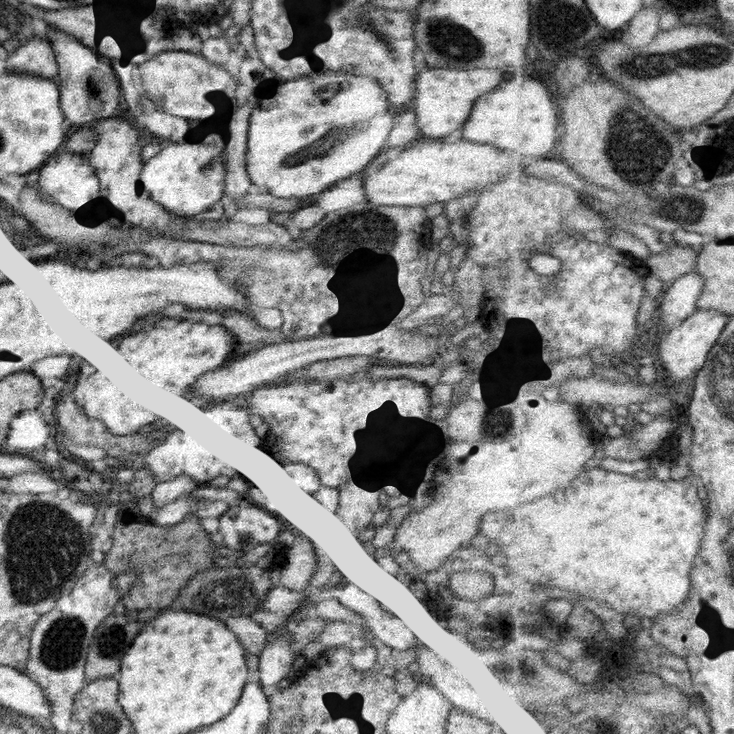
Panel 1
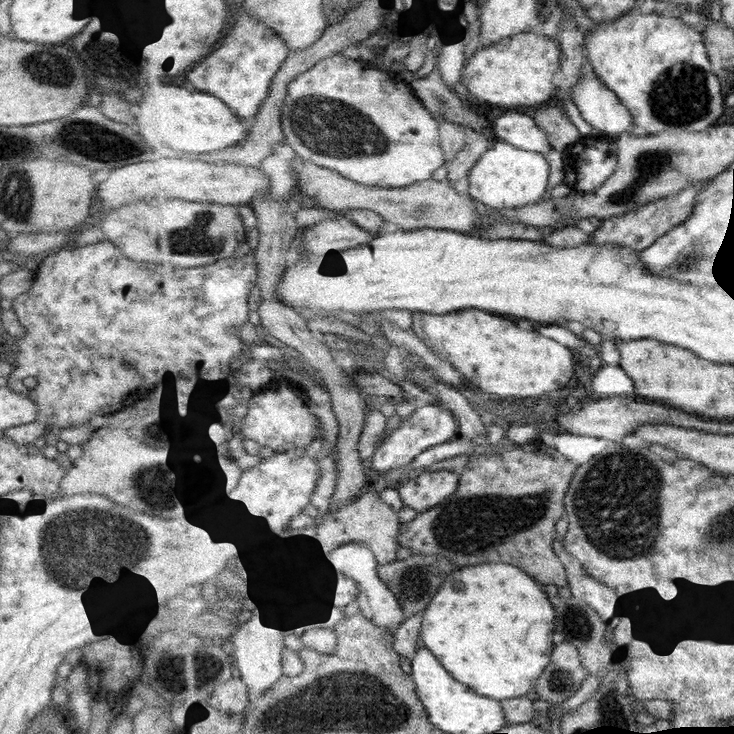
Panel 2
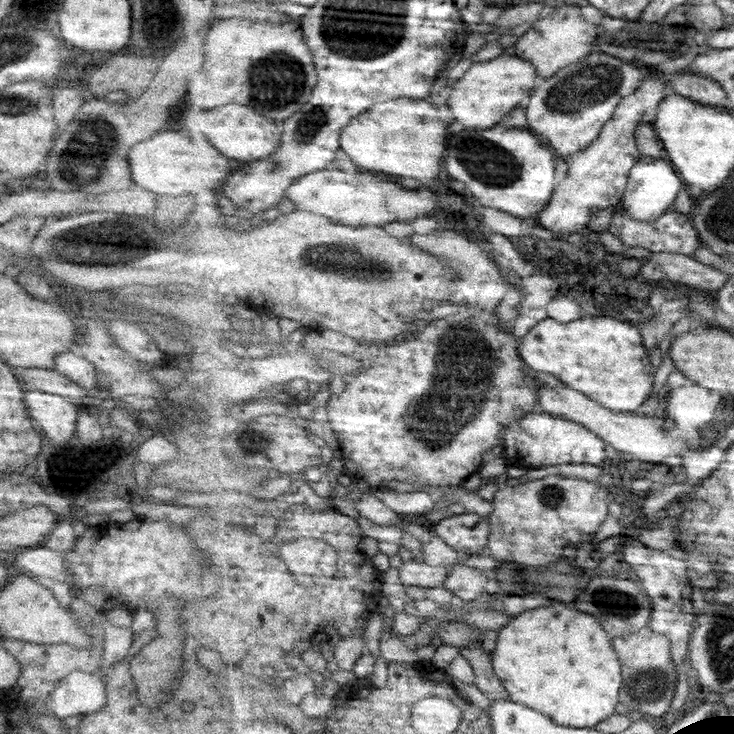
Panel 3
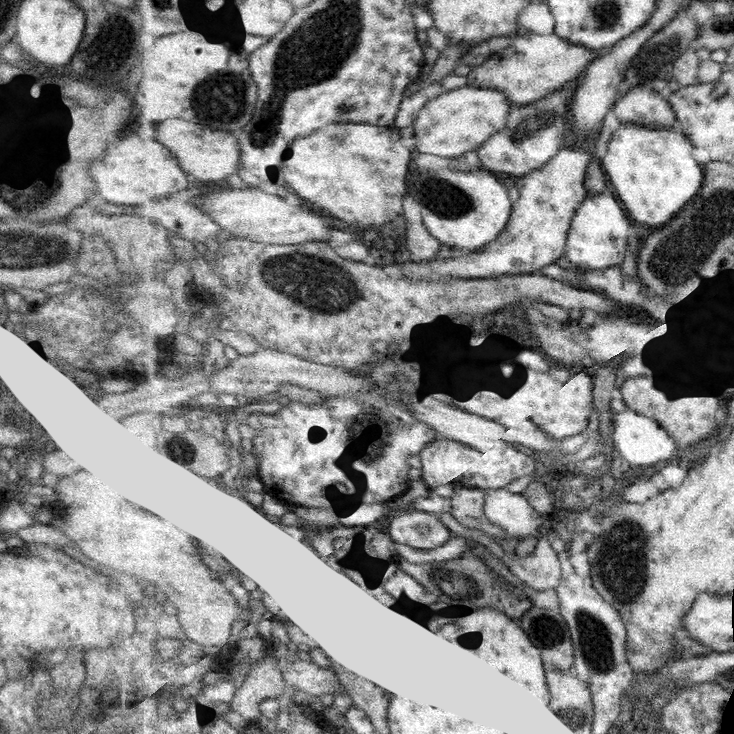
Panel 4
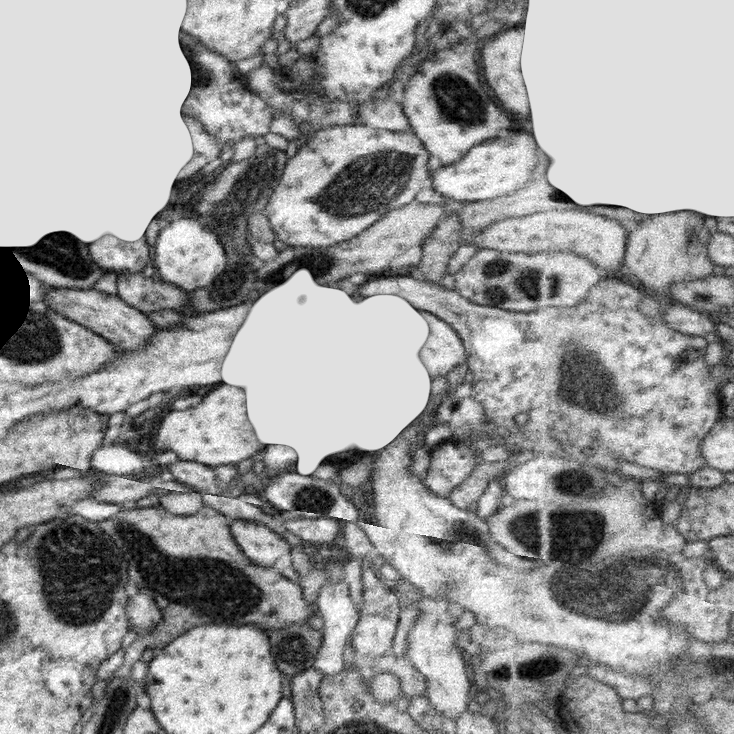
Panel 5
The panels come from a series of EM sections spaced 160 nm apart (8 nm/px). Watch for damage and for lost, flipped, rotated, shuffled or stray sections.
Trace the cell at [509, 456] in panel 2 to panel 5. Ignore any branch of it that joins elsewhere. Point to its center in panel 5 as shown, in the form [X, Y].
[190, 568]

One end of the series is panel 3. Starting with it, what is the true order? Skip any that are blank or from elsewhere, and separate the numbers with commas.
3, 4, 1, 2, 5

